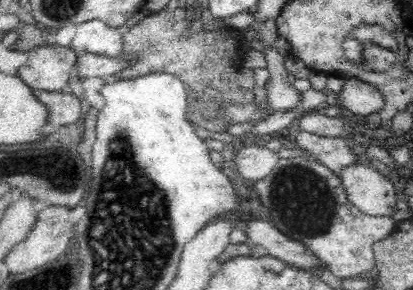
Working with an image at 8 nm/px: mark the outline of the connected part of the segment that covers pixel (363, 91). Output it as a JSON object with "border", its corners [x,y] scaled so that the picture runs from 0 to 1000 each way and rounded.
{"border":[[[845,269],[835,276],[821,324],[833,372],[869,400],[886,403],[932,366],[932,334],[920,321],[920,310],[908,293],[874,272]]]}

